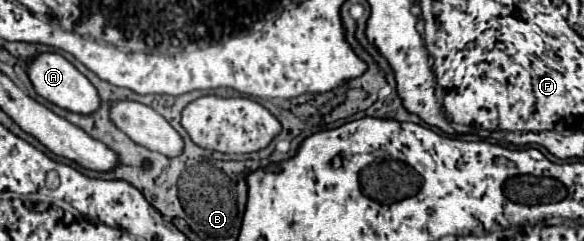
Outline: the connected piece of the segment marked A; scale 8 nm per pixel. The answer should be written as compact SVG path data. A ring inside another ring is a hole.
M39 53L25 63L25 69L27 69L27 75L33 83L35 93L39 93L43 99L55 103L57 107L67 109L67 111L75 111L75 113L83 113L83 115L89 115L99 107L97 89L63 55L59 55L59 53Z

